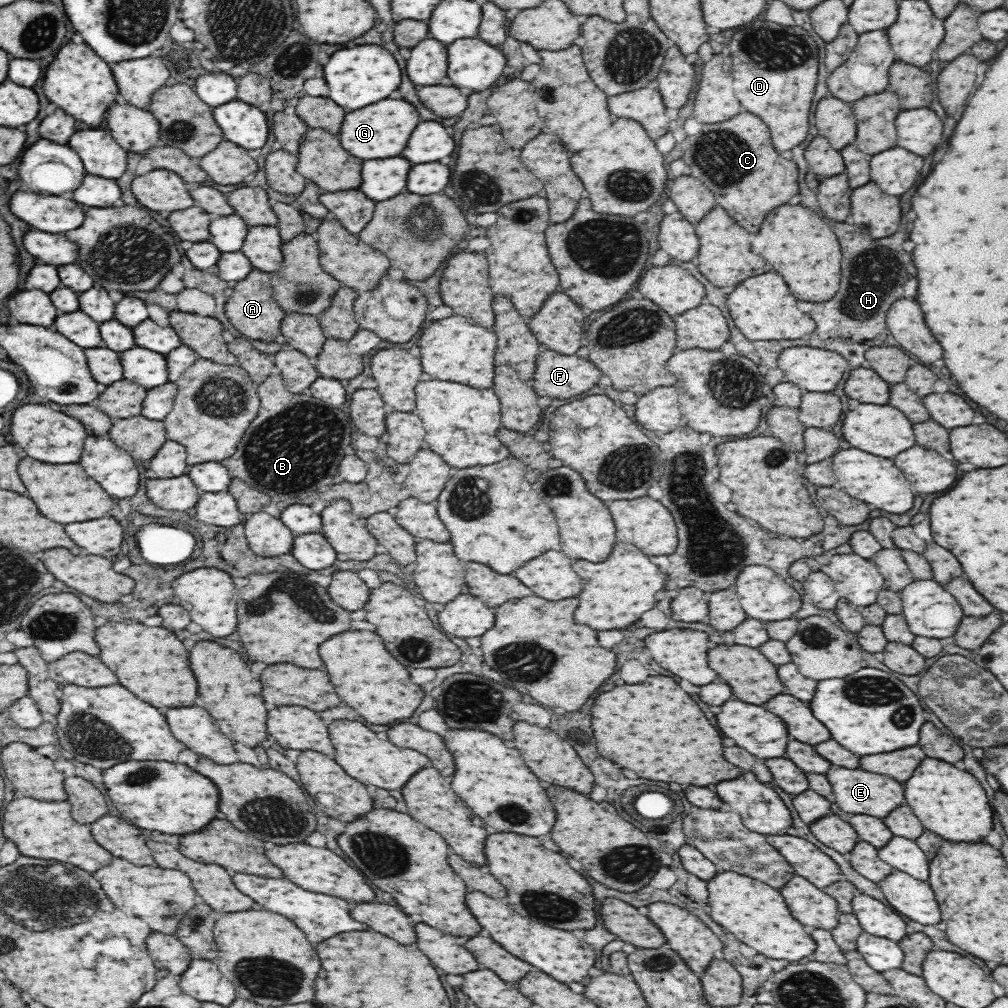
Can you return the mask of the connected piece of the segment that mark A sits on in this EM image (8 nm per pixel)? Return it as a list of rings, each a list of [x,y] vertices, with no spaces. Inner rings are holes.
[[[249,272],[244,280],[234,285],[233,293],[225,302],[225,315],[232,326],[253,342],[262,340],[270,344],[276,336],[281,334],[281,323],[286,312],[274,300],[270,281],[271,273]]]

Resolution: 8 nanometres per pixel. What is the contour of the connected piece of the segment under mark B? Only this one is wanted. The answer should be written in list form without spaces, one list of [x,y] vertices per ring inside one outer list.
[[[278,371],[273,372],[262,384],[257,385],[258,398],[260,399],[260,412],[252,420],[250,428],[246,430],[242,442],[238,444],[236,454],[225,458],[221,463],[228,469],[233,479],[243,480],[252,488],[276,498],[285,505],[290,501],[312,503],[316,500],[318,492],[324,486],[330,486],[334,474],[339,472],[338,466],[344,455],[354,455],[355,450],[350,446],[350,418],[344,410],[326,406],[322,400],[314,400],[314,418],[310,418],[310,394],[302,392],[294,394],[284,384],[284,379]]]

